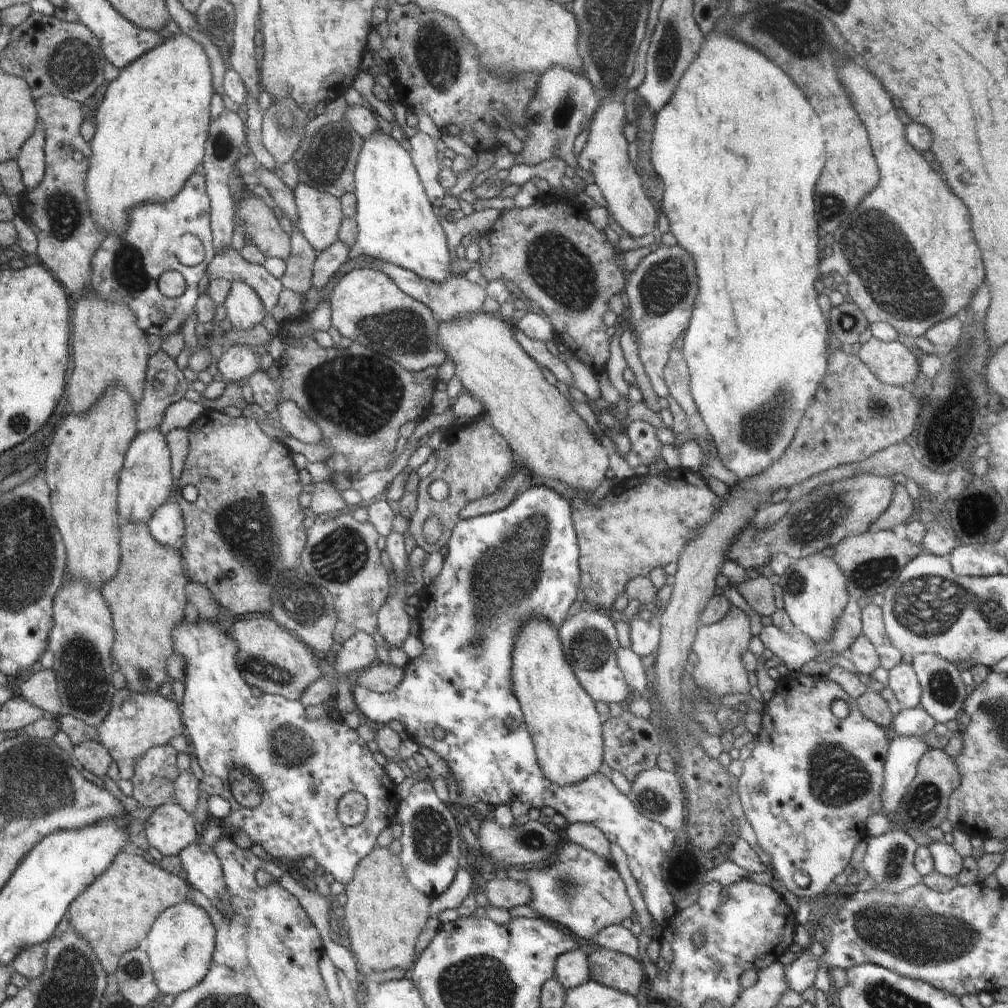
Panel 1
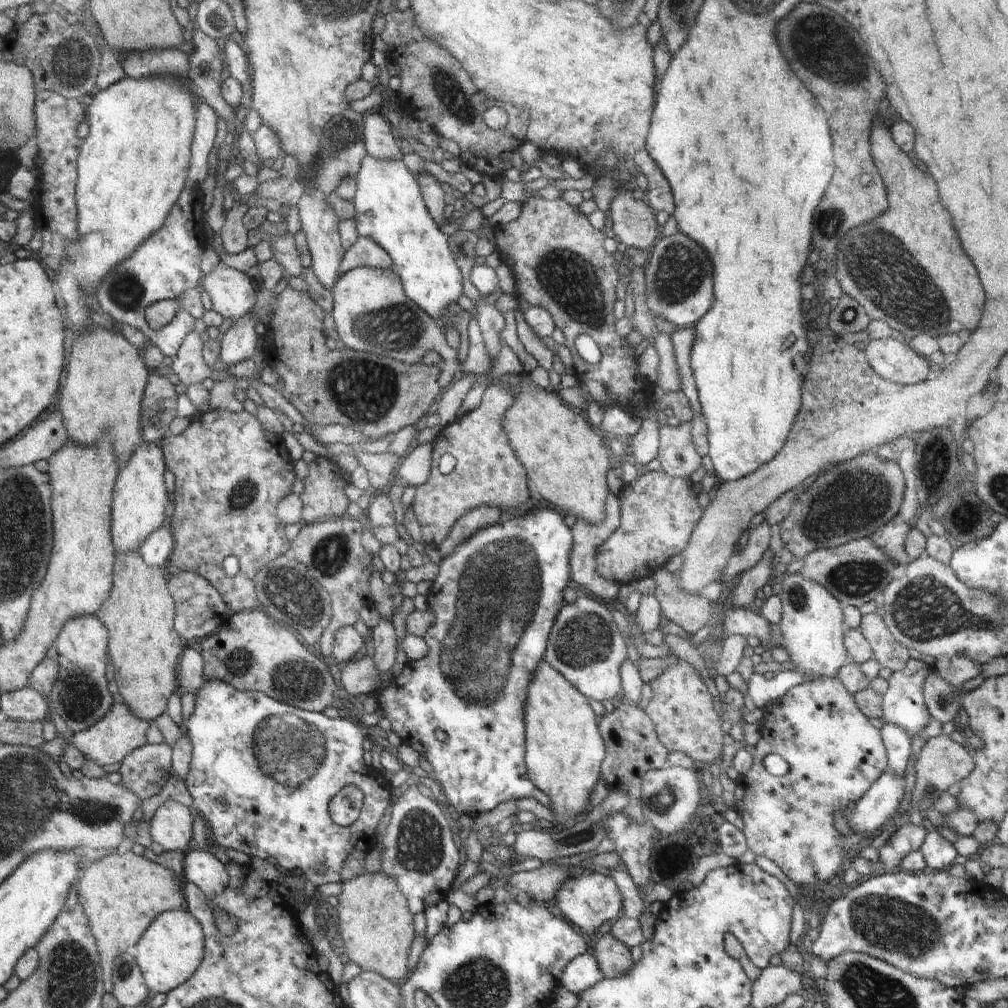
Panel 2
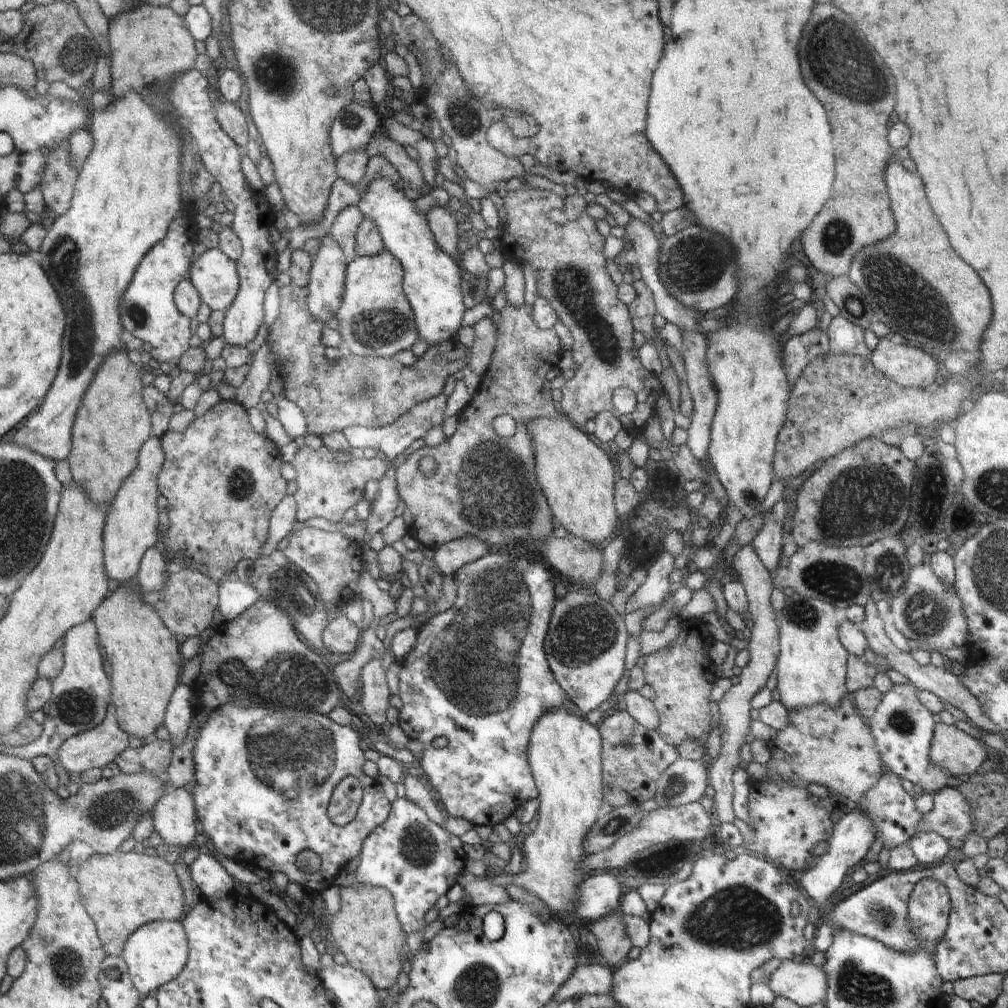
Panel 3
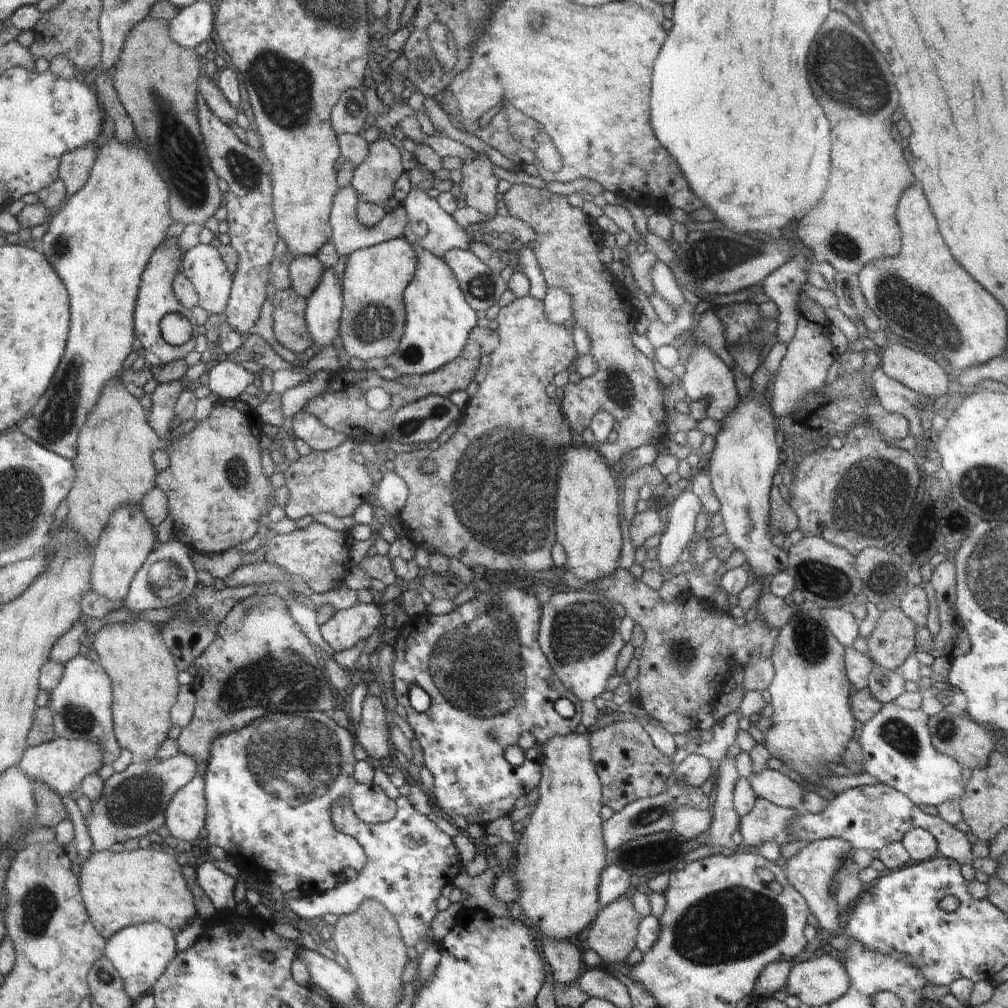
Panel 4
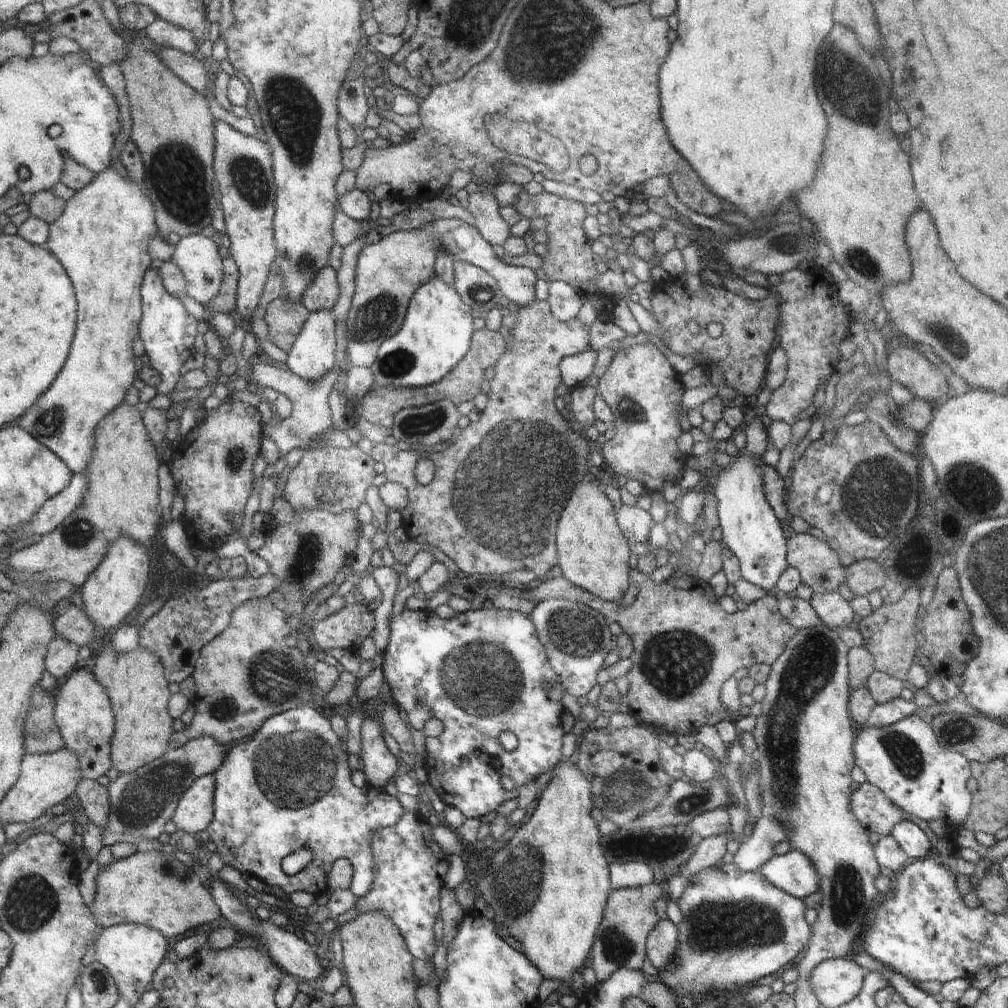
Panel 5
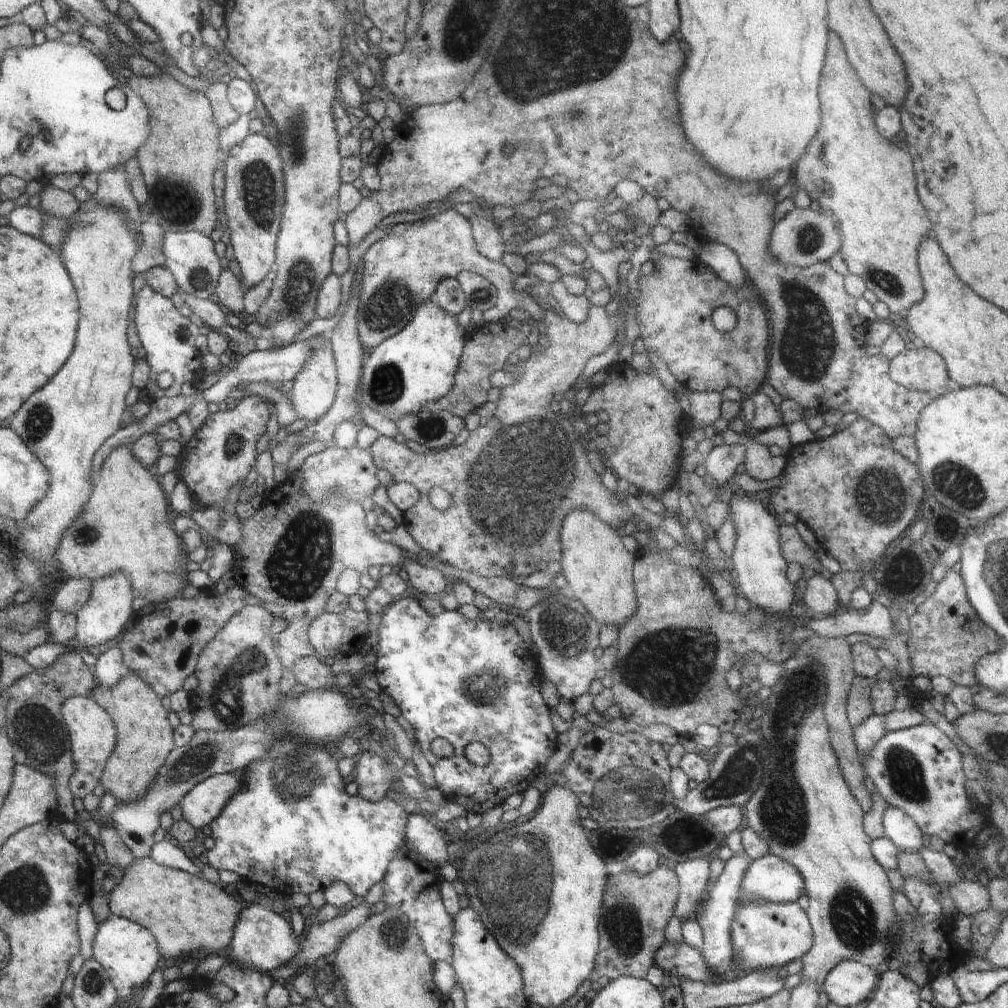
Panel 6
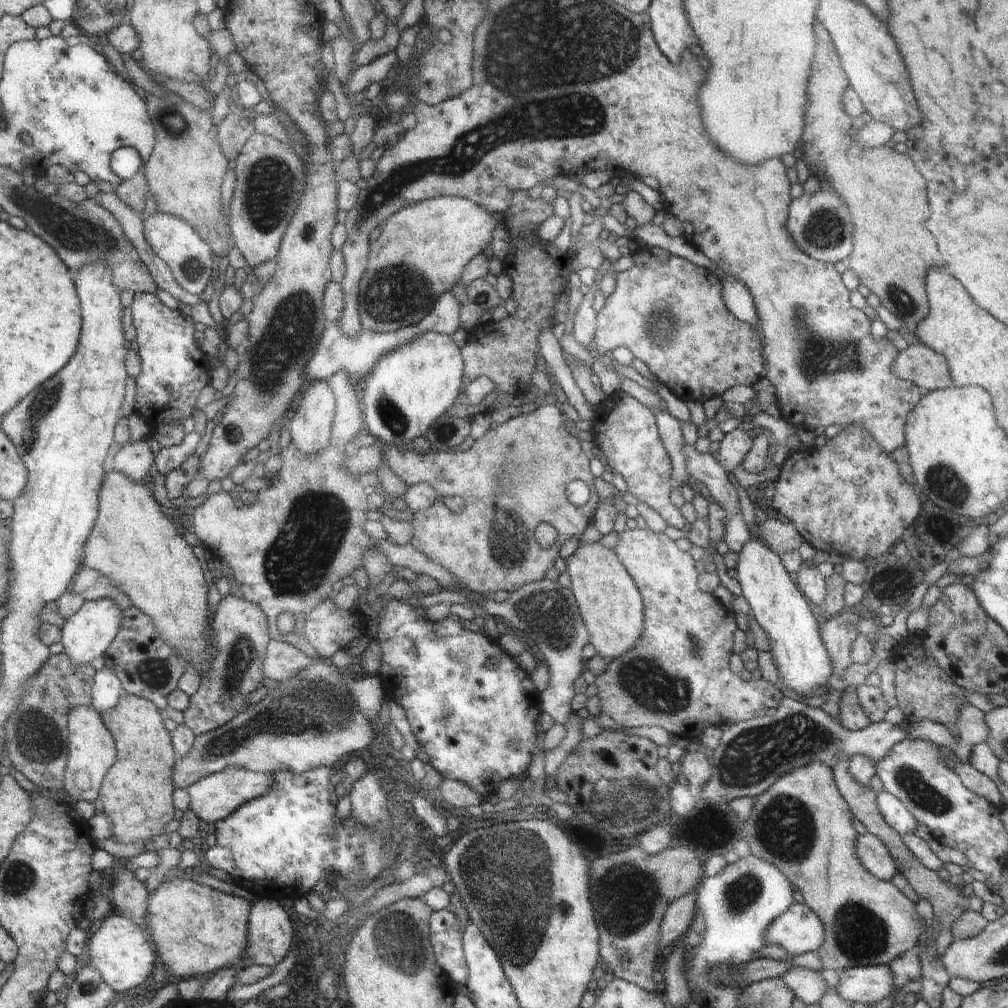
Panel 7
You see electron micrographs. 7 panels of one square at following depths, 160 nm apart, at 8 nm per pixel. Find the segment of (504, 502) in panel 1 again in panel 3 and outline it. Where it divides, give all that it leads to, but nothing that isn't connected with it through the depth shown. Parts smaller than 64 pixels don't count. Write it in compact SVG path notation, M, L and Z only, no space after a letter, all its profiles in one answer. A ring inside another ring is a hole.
M466 533L464 537L450 541L436 550L431 564L443 575L453 575L464 564L475 561L489 551L489 544L475 534Z

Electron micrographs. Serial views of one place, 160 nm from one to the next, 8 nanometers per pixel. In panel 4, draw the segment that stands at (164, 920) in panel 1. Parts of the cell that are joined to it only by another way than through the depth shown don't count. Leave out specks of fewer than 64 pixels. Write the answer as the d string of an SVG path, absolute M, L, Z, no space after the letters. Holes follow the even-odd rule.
M136 923L120 929L112 937L106 939L106 958L116 967L124 982L129 997L135 1001L138 996L146 994L152 984L160 980L160 976L176 956L174 932L160 923Z

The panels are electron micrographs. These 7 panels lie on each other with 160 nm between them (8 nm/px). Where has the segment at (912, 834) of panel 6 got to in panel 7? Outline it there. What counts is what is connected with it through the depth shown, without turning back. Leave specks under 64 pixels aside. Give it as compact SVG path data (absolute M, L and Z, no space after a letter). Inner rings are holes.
M882 789L876 792L876 802L884 820L896 833L907 835L916 830L917 820L899 798Z

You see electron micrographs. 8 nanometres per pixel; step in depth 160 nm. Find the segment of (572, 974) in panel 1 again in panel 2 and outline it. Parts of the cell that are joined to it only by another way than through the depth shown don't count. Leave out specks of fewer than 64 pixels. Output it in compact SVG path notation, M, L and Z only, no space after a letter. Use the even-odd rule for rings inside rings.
M586 952L569 960L562 970L560 981L564 988L579 995L602 978L603 974L596 959Z

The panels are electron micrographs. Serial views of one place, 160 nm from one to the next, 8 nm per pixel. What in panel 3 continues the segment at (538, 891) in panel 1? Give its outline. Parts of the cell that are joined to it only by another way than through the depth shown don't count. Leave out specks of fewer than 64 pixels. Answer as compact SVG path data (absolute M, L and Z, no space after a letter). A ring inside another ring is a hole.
M602 872L602 874L592 874L584 878L580 886L580 901L574 914L584 918L584 922L592 924L604 916L612 915L612 912L621 906L622 886L620 882L612 876Z

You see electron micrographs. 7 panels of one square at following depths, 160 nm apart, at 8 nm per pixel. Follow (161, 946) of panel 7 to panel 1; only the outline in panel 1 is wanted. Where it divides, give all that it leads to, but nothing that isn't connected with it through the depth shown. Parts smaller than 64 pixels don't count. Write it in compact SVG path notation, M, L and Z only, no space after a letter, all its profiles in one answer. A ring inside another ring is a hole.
M120 852L113 864L94 881L73 904L69 906L67 920L71 928L96 952L101 965L105 967L106 974L114 974L120 964L121 957L129 950L138 949L139 942L149 934L153 922L174 904L188 900L188 884L179 875L174 876L166 869L158 868L156 864L146 862L140 854Z

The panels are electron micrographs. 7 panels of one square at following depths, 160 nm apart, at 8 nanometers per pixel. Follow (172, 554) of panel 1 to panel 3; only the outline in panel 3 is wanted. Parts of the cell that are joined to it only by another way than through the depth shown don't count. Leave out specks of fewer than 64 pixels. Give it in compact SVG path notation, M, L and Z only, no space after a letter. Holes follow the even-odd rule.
M134 582L113 586L92 619L111 664L117 722L129 736L144 741L145 738L154 738L154 734L165 725L166 706L176 692L182 660L176 638L162 622L161 615L141 594L144 592L140 592Z

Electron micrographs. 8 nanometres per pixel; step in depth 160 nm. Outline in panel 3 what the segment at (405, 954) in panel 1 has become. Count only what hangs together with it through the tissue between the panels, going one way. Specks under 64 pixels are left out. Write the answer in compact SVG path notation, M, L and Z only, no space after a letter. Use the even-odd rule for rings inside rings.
M355 883L353 886L341 887L340 909L334 914L331 922L331 938L336 942L340 952L346 956L348 965L368 975L368 978L384 993L396 982L402 970L402 956L398 950L404 948L406 932L397 917L396 903L393 894L382 887Z

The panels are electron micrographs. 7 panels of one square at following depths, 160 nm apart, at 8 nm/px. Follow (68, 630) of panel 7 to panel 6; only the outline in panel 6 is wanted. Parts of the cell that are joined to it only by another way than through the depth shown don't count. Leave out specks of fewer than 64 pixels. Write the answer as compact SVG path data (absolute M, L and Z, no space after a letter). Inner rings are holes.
M117 572L94 581L89 602L76 614L78 649L86 651L85 648L103 645L124 632L125 626L133 617L133 597L133 586L126 574Z

